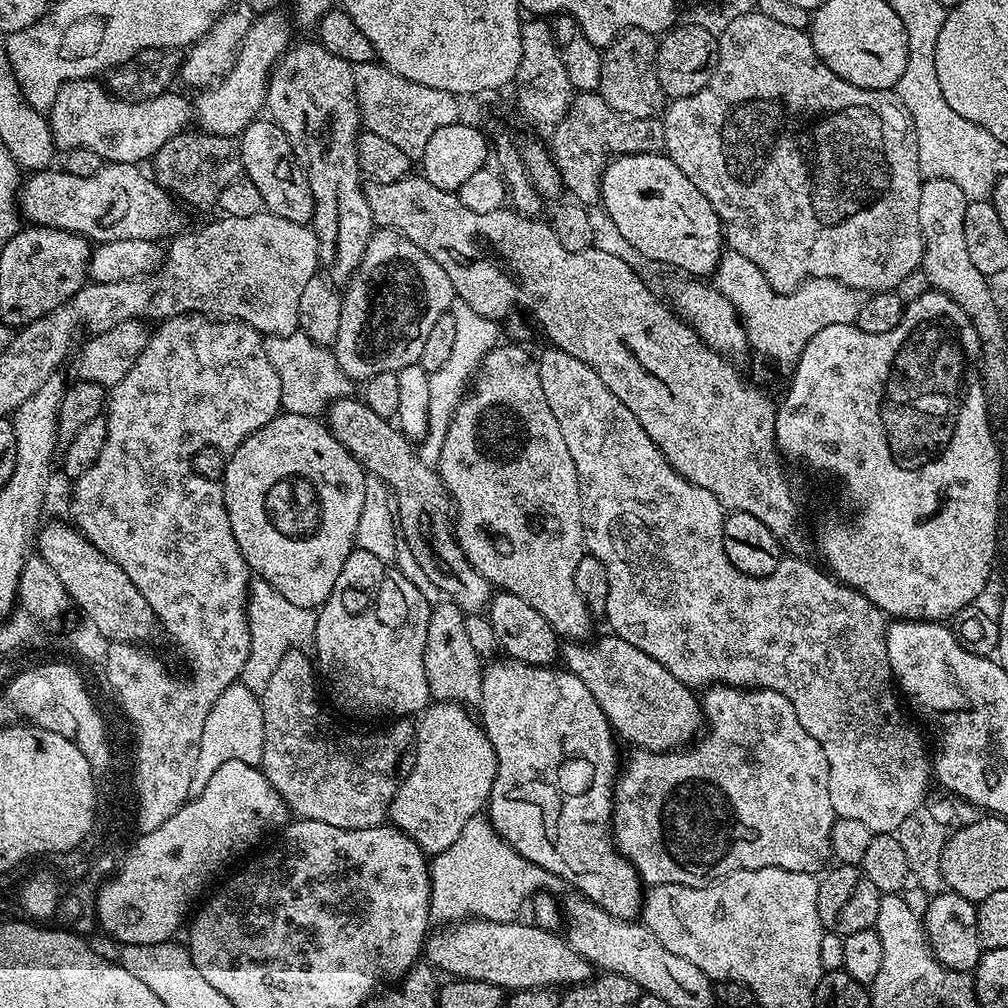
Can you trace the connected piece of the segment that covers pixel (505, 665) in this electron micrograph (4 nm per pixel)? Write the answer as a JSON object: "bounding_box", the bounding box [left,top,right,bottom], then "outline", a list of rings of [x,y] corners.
{"bounding_box":[478,658,646,920],"outline":[[[496,658],[489,664],[492,665],[487,665],[484,668],[478,719],[484,725],[484,733],[490,738],[490,744],[494,746],[494,754],[498,758],[498,770],[486,807],[486,818],[492,823],[492,829],[522,858],[534,862],[534,866],[542,866],[542,870],[554,874],[561,881],[565,880],[566,883],[573,884],[576,887],[573,889],[584,899],[593,900],[598,907],[606,910],[611,916],[617,916],[623,920],[632,920],[635,917],[635,912],[637,915],[643,909],[646,892],[642,887],[642,881],[639,873],[636,872],[636,867],[619,852],[615,845],[615,837],[612,834],[611,816],[615,801],[614,785],[618,779],[618,769],[622,764],[622,756],[616,753],[616,742],[618,743],[618,740],[614,735],[611,722],[607,720],[606,714],[599,708],[594,695],[586,688],[586,683],[563,667],[523,664],[511,658]]]}

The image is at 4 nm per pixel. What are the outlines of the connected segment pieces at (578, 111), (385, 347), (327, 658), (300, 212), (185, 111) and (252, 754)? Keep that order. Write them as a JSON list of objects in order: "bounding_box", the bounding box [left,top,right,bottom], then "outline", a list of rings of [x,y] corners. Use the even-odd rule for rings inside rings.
[{"bounding_box":[550,91,666,206],"outline":[[[594,91],[573,95],[566,118],[551,129],[550,136],[552,161],[556,163],[563,191],[569,192],[577,204],[596,206],[600,204],[600,179],[608,163],[618,156],[663,153],[666,130],[663,119],[651,116],[630,120],[621,112],[615,112],[599,91]]]},{"bounding_box":[334,228,453,382],"outline":[[[376,228],[358,270],[342,292],[338,338],[334,345],[338,366],[354,382],[363,382],[374,378],[374,374],[401,372],[406,366],[417,363],[430,329],[444,312],[449,311],[453,299],[452,283],[446,270],[442,270],[442,266],[438,266],[430,254],[418,250],[414,242],[394,230]]]},{"bounding_box":[313,549,433,718],"outline":[[[353,549],[347,556],[346,565],[342,566],[342,571],[338,574],[338,579],[334,584],[334,590],[331,591],[330,598],[324,605],[321,605],[317,613],[316,632],[313,636],[316,652],[314,651],[314,660],[321,674],[326,680],[328,690],[335,704],[342,710],[352,714],[362,716],[380,716],[382,714],[394,714],[396,718],[412,718],[424,711],[430,703],[428,694],[428,683],[426,682],[426,670],[424,669],[424,651],[426,650],[426,630],[430,622],[430,614],[433,605],[422,598],[422,594],[405,576],[398,571],[392,564],[382,562],[380,558],[375,558],[374,554],[369,554],[360,549]]]},{"bounding_box":[238,118,316,224],"outline":[[[257,118],[240,133],[238,143],[243,175],[250,182],[254,182],[254,186],[258,186],[265,209],[273,212],[278,218],[286,218],[286,222],[308,224],[316,203],[304,169],[297,162],[294,150],[283,130],[270,118]]]},{"bounding_box":[50,79,190,164],"outline":[[[99,79],[71,80],[61,88],[50,109],[52,141],[57,149],[85,148],[94,150],[106,162],[135,164],[151,161],[156,151],[168,140],[185,131],[190,124],[190,100],[175,90],[152,100],[121,100],[112,95]]]},{"bounding_box":[192,682,264,793],"outline":[[[243,682],[227,687],[206,716],[206,723],[202,728],[198,766],[192,784],[193,793],[206,787],[213,774],[226,762],[242,761],[258,766],[264,749],[264,734],[263,703],[257,693]]]}]

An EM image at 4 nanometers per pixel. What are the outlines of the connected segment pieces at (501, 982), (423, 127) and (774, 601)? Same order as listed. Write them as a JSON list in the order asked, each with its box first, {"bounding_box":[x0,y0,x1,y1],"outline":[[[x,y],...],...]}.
[{"bounding_box":[426,918,593,990],"outline":[[[464,918],[449,923],[441,932],[433,931],[426,941],[426,960],[441,973],[449,972],[449,977],[461,980],[481,980],[492,983],[505,990],[523,990],[525,988],[547,988],[564,990],[569,986],[589,983],[593,979],[592,964],[582,954],[578,954],[568,944],[563,935],[549,930],[539,923],[520,924],[521,922],[490,922],[479,918]]]},{"bounding_box":[352,62,461,162],"outline":[[[379,62],[354,64],[352,73],[363,127],[367,131],[378,134],[378,138],[386,138],[386,142],[394,142],[394,146],[398,146],[398,150],[402,150],[402,154],[406,154],[414,162],[419,161],[421,154],[426,150],[426,142],[430,142],[431,136],[438,130],[442,130],[442,126],[450,126],[461,119],[461,101],[446,90],[434,90],[430,86],[410,82],[410,78],[402,78],[394,74]]]},{"bounding_box":[536,346,934,834],"outline":[[[555,346],[545,347],[545,352],[541,354],[540,360],[536,364],[538,370],[538,378],[542,382],[542,394],[546,394],[546,402],[550,402],[550,410],[554,414],[554,418],[558,418],[558,426],[562,426],[562,438],[566,438],[566,446],[570,450],[570,458],[574,458],[574,466],[578,470],[578,486],[580,487],[580,497],[582,498],[582,522],[584,523],[584,547],[594,558],[598,558],[598,562],[602,562],[602,566],[606,566],[606,578],[608,579],[608,597],[606,598],[606,606],[604,607],[603,615],[608,616],[608,624],[615,635],[630,642],[636,646],[638,650],[650,655],[656,659],[674,674],[684,684],[693,690],[703,689],[705,686],[715,686],[718,684],[728,684],[732,688],[769,688],[778,694],[782,694],[782,698],[786,698],[786,702],[790,702],[790,706],[794,706],[794,714],[798,714],[798,722],[802,722],[802,726],[806,726],[806,730],[810,734],[810,738],[814,738],[814,742],[818,742],[822,746],[822,750],[826,754],[826,762],[830,770],[830,782],[832,789],[830,790],[830,806],[834,806],[837,817],[839,818],[855,818],[858,822],[862,822],[865,826],[870,826],[870,830],[875,834],[878,832],[895,833],[902,826],[902,822],[906,822],[906,818],[910,814],[914,814],[914,810],[918,810],[921,804],[925,803],[928,792],[928,780],[933,779],[934,768],[930,763],[930,752],[924,749],[924,740],[920,737],[920,732],[912,724],[904,724],[904,712],[900,709],[902,705],[901,697],[898,695],[897,689],[894,687],[894,677],[892,667],[890,666],[890,658],[886,650],[886,638],[888,637],[888,624],[886,617],[881,612],[878,606],[874,606],[860,592],[855,592],[853,588],[846,584],[841,584],[839,580],[833,578],[823,567],[815,568],[808,560],[799,560],[796,556],[785,555],[781,559],[780,564],[774,570],[774,574],[769,576],[747,576],[742,574],[730,562],[730,558],[726,558],[726,546],[722,546],[722,530],[724,529],[724,518],[726,509],[718,502],[718,498],[714,494],[710,494],[710,490],[702,490],[702,486],[694,486],[686,478],[679,476],[670,466],[670,462],[658,450],[658,446],[646,434],[646,430],[642,430],[642,426],[638,422],[638,418],[634,418],[634,414],[630,414],[630,410],[626,410],[626,406],[622,406],[622,402],[618,402],[618,398],[614,398],[614,394],[610,394],[610,390],[606,386],[606,382],[602,382],[602,378],[598,378],[598,374],[594,374],[594,370],[590,370],[590,366],[586,366],[586,362],[578,362],[578,358],[574,358],[570,354],[566,354],[561,348]]]}]

